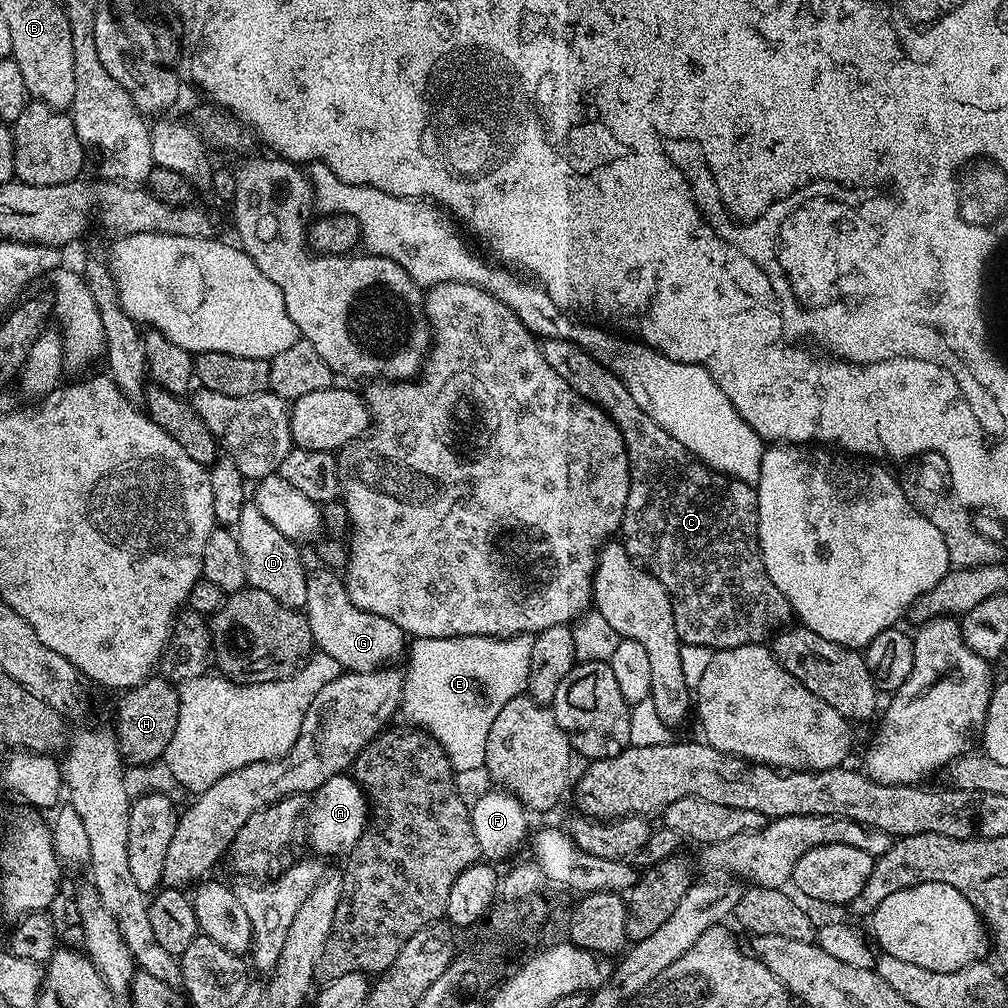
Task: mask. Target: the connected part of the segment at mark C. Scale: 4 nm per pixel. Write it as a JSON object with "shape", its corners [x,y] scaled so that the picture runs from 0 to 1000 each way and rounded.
{"shape":[[[546,335],[536,341],[536,350],[562,383],[593,402],[607,416],[613,431],[617,431],[623,451],[623,489],[613,532],[621,550],[661,581],[676,640],[688,639],[690,643],[715,647],[741,639],[758,639],[782,623],[788,615],[786,602],[784,597],[780,597],[776,585],[764,577],[764,569],[760,569],[760,562],[756,558],[749,483],[709,468],[683,448],[677,438],[665,435],[665,431],[661,431],[661,427],[657,427],[657,423],[653,423],[653,419],[649,419],[649,415],[629,399],[625,387],[621,387],[615,375],[584,349],[579,349],[577,343],[569,343],[569,339],[562,339],[558,335]]]}

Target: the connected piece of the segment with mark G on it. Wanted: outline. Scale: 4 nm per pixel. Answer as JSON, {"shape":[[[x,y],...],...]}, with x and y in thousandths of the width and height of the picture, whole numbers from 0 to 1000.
{"shape":[[[311,566],[306,572],[304,601],[300,605],[306,613],[311,640],[316,646],[327,649],[338,664],[346,667],[372,667],[393,657],[396,651],[398,654],[403,647],[403,629],[400,625],[391,621],[387,613],[355,605],[355,601],[347,597],[340,574],[332,566],[316,566]]]}

